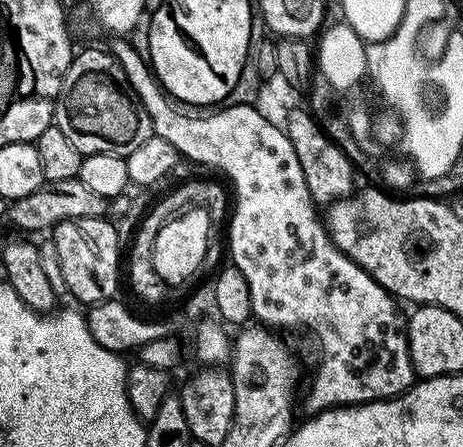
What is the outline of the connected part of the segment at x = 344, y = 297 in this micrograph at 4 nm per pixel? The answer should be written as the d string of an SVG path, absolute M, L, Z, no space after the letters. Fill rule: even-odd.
M120 40L114 47L114 53L118 64L122 68L122 72L126 72L126 80L130 84L130 88L140 98L140 102L144 106L144 110L150 116L152 121L152 133L155 137L162 140L170 140L170 144L174 144L174 148L179 152L181 159L189 158L192 162L201 162L204 166L213 166L216 170L221 170L226 177L232 181L232 186L236 189L236 202L234 198L234 206L244 210L244 214L231 215L230 225L227 227L228 234L228 250L233 254L230 258L231 265L237 266L242 272L242 276L246 280L246 284L250 288L250 300L252 301L252 318L257 323L263 324L268 328L277 328L281 326L284 330L309 330L310 333L316 334L316 346L320 349L320 370L316 376L316 398L312 398L308 402L308 406L312 412L321 410L330 410L333 408L343 408L346 406L359 406L362 402L382 402L386 398L396 398L400 394L405 394L414 384L414 371L412 369L412 361L408 355L408 336L402 329L402 314L396 311L398 306L397 299L393 298L388 291L383 290L379 284L367 274L358 264L354 264L354 260L350 260L341 252L329 236L325 223L316 213L318 207L310 196L310 188L306 188L306 176L302 176L302 166L298 164L298 156L294 156L294 148L290 144L287 133L283 129L270 124L265 117L260 116L252 104L249 105L225 105L223 108L213 109L205 118L199 118L199 113L188 112L183 118L177 107L170 101L169 95L162 89L156 75L152 73L149 59L145 57L141 51L137 50L135 45L128 40Z

